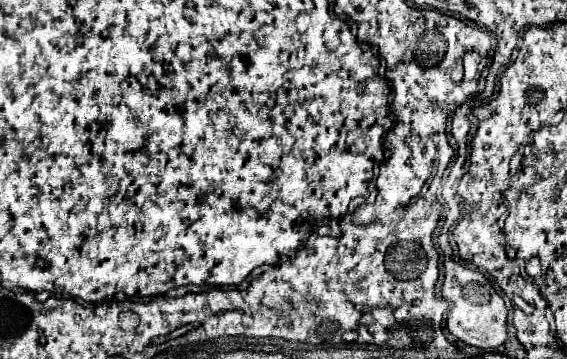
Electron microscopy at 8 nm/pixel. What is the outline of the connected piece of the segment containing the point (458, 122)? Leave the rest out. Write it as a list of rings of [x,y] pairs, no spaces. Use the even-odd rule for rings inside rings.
[[[460,105],[454,111],[452,117],[452,137],[458,143],[458,159],[466,157],[466,135],[469,135],[468,129],[471,128],[471,122],[468,123],[468,105]]]

